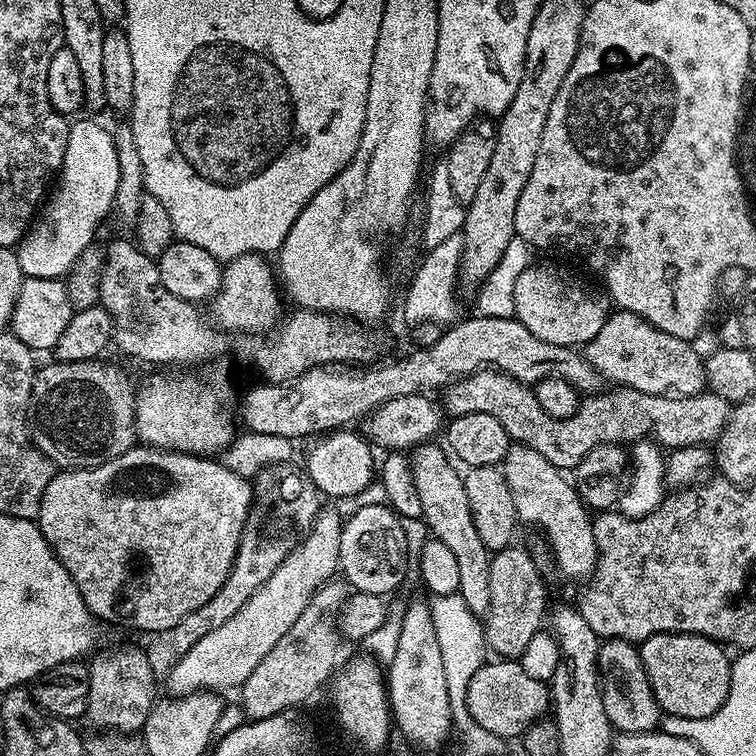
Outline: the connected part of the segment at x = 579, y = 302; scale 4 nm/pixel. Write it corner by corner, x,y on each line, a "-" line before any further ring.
532,262
514,285
514,316
534,338
542,338
542,342
563,348
585,346
595,338
610,315
609,301
597,292
579,284
574,277
568,276
566,269
556,264

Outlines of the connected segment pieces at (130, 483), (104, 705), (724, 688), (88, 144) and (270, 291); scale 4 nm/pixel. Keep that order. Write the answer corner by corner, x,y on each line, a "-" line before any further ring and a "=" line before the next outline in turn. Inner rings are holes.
134,446
130,450
126,450
126,454
122,454
118,458
114,458
110,462
102,462
93,468
70,468
67,470
57,471
53,476
50,486
46,486
46,494
42,494
42,506
40,507
40,515
38,523
40,533
46,538
46,542
52,548
53,554
58,558
58,562
62,562
62,566
66,566
66,570
70,574
70,578
74,578
74,586
78,586
78,594
82,594
82,602
86,602
86,606
96,617
97,621
116,620
120,616
120,599
128,600
132,596
132,624
140,632
164,632
171,633
174,626
178,626
178,622
182,622
182,618
186,618
186,614
190,614
190,610
198,610
198,606
202,606
202,602
210,602
210,598
214,598
214,594
218,594
218,590
222,586
222,582
226,582
226,578
232,569
232,563
236,557
236,551
240,545
242,532
246,526
246,520
249,512
252,511
252,480
247,476
239,476
232,472
219,459
209,458
207,456
192,456
188,452
165,452
162,448
150,448
147,446
-
136,556
141,556
144,559
144,569
141,570
140,576
132,577
128,573
128,564
132,564
136,560
=
120,648
117,652
104,652
101,656
95,656
91,657
88,669
90,698
87,719
92,719
93,729
96,730
139,733
158,699
156,676
152,673
147,654
136,648
=
667,632
639,641
638,647
646,678
650,678
654,698
664,716
706,718
726,702
732,660
717,641
693,632
=
88,119
92,120
80,120
77,124
75,122
69,123
66,154
58,173
60,185
57,186
56,193
54,193
54,188
51,195
47,197
38,219
24,233
23,240
15,249
18,264
21,266
24,276
50,278
51,280
67,277
70,266
74,266
74,262
85,250
93,247
95,240
92,239
95,238
100,223
112,212
114,190
118,190
118,150
114,150
114,138
111,131
107,127
104,129
96,121
99,119
=
251,252
229,260
223,265
220,286
210,300
213,316
211,319
221,329
232,334
235,332
260,334
271,329
281,319
282,292
278,287
278,276
273,265
271,268
264,260
267,259
261,253

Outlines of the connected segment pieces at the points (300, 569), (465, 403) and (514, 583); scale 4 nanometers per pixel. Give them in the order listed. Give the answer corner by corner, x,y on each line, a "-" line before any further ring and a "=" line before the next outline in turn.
328,510
321,511
312,523
311,532
301,539
286,562
282,562
282,566
278,566
278,570
274,570
274,574
270,574
270,578
262,582
254,594
250,594
246,606
242,606
234,618
218,626
218,630
213,630
195,646
190,646
188,652
175,657
176,665
168,672
169,693
172,696
202,691
224,694
227,688
239,689
246,678
250,678
258,662
262,662
262,658
274,650
282,634
286,634
286,630
298,622
313,594
337,575
343,529
342,516
=
482,368
479,372
471,372
469,376
462,376
452,381
443,389
442,408
449,417
462,414
491,414
498,418
502,426
506,426
509,441
530,446
530,450
538,450
546,462
561,470
574,470
590,450
600,444
631,445
637,440
654,440
661,448
698,448
708,446
715,441
722,429
728,425
730,405
726,398
710,391
702,391
690,398
670,398
658,394
642,394
642,390
634,390
625,386
612,388
613,392
601,390
587,398
581,399
580,408
570,418
550,418
542,406
538,406
535,391
529,385
518,382
505,372
497,372
494,368
=
509,546
501,552
491,553
490,562
490,610
483,617
484,639
497,657
518,658
526,650
530,638
541,631
546,620
544,599
548,592
540,577
540,568
532,561
532,556
524,548

